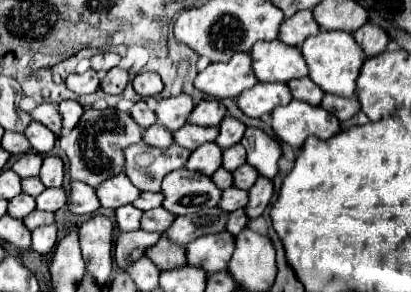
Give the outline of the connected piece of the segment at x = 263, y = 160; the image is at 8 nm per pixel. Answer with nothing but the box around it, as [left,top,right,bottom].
[241,127,281,179]

